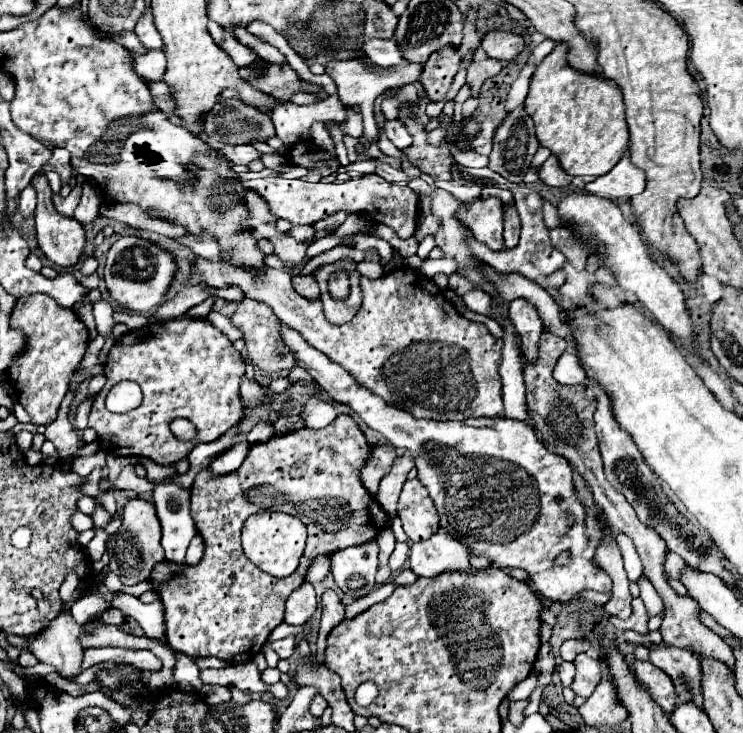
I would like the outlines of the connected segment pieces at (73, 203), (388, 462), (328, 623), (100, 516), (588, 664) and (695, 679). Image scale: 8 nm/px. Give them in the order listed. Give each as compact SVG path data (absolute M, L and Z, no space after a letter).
M76 185L68 197L60 197L60 195L52 195L52 203L54 207L58 209L58 213L66 215L66 217L72 217L74 215L74 209L78 207L80 203L80 197L82 197L82 185Z
M374 445L368 455L368 463L364 463L360 477L368 492L375 496L381 479L389 473L396 459L396 451L392 445Z
M328 589L322 595L322 619L320 619L320 631L318 631L316 646L316 658L319 661L324 660L327 635L344 619L344 605L336 591Z
M96 505L94 513L90 517L92 517L92 521L94 521L96 527L106 527L110 523L110 513L102 505Z
M580 653L574 659L576 665L576 677L572 683L572 691L584 699L588 699L588 695L592 695L592 691L596 689L596 685L602 679L602 671L600 671L600 661L588 657L586 653Z
M662 645L660 649L650 649L650 661L674 681L676 693L680 695L678 699L692 699L704 711L700 699L700 659L694 653L672 645Z

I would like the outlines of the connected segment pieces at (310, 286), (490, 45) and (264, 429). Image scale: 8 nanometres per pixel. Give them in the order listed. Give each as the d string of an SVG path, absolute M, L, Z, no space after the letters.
M306 275L306 277L294 277L292 279L292 283L294 283L294 289L302 295L302 297L306 297L306 299L318 299L320 297L320 289L318 289L318 283L316 283L316 279L312 277L312 275Z
M496 29L496 31L490 31L482 39L482 45L480 47L492 59L498 59L498 61L514 61L522 53L522 49L524 49L524 39L520 35L516 35L516 33Z
M258 421L254 425L254 429L248 433L248 443L266 443L268 439L272 439L272 435L276 435L274 425L270 421Z

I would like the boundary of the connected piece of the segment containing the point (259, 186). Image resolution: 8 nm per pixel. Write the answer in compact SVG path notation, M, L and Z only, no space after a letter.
M376 173L362 175L344 183L310 183L304 179L284 179L276 175L266 179L242 179L242 187L256 191L260 197L264 197L264 201L268 201L272 215L278 219L288 219L294 225L312 225L336 211L346 211L364 213L374 221L378 221L380 215L380 223L392 227L400 239L408 239L416 231L420 195L408 185L388 183Z

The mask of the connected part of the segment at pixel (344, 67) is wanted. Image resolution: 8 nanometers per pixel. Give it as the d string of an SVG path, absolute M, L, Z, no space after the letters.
M332 59L332 61L328 61L324 65L324 69L334 79L336 87L338 87L340 99L348 107L352 107L352 105L358 105L360 107L362 117L364 117L364 139L366 141L378 139L378 129L376 129L376 121L374 121L374 111L372 111L376 97L382 95L386 89L402 87L406 83L416 83L418 77L420 77L420 65L406 65L406 67L396 67L396 69L384 69L384 67L370 69L362 59L348 59L348 61Z

